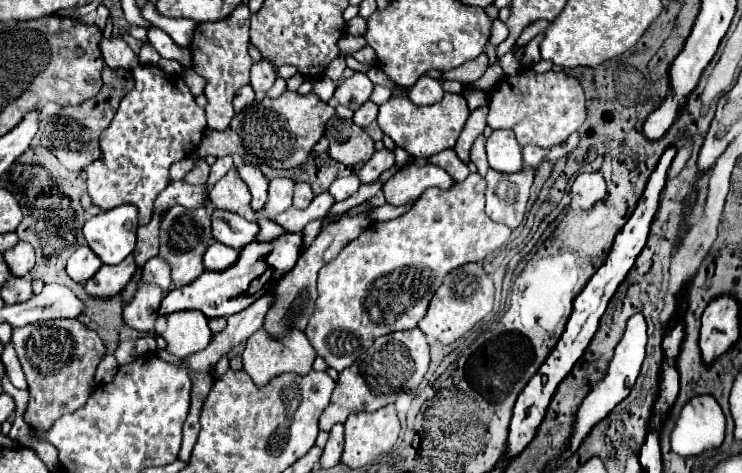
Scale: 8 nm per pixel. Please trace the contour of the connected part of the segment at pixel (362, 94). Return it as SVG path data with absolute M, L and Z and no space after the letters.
M354 73L350 79L346 79L340 87L336 87L334 97L338 99L340 105L350 107L356 111L362 103L366 103L372 95L372 81L364 73Z

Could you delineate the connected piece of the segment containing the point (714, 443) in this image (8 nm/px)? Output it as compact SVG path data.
M708 393L696 395L682 407L670 433L672 451L690 457L714 449L724 441L724 413Z

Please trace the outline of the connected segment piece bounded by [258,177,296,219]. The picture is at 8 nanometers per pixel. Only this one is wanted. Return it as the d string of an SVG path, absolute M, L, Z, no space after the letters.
M280 177L280 179L272 179L270 181L270 195L268 195L268 203L264 207L264 211L260 211L258 215L270 219L282 211L286 211L292 205L292 191L294 191L296 181L290 177Z

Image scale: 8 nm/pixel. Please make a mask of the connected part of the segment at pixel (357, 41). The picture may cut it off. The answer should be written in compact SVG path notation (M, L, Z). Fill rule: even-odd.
M344 33L342 39L340 39L340 51L342 51L342 55L354 53L354 51L362 49L364 45L366 45L364 37L354 37L354 35L350 35L350 33Z

